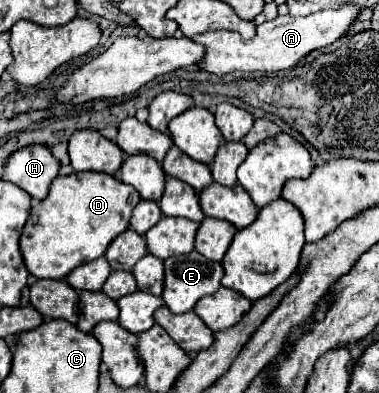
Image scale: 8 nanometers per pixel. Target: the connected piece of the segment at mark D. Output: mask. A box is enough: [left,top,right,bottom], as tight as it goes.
[20,173,140,279]

